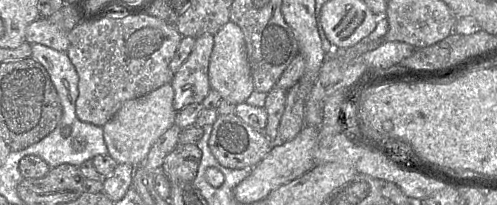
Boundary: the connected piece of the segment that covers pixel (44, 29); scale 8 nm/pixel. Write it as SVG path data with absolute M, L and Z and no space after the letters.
M38 17L27 26L25 41L29 44L42 44L61 52L67 52L69 47L68 32L50 23L45 17Z

